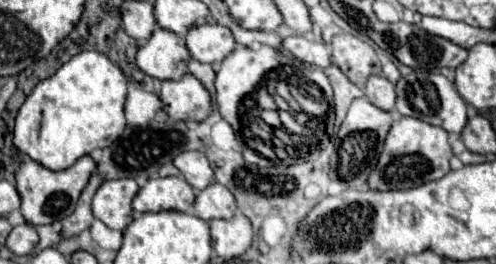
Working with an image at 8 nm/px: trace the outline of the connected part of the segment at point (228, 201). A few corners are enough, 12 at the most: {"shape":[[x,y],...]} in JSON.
{"shape":[[212,183],[196,195],[192,211],[204,221],[230,219],[236,199]]}

